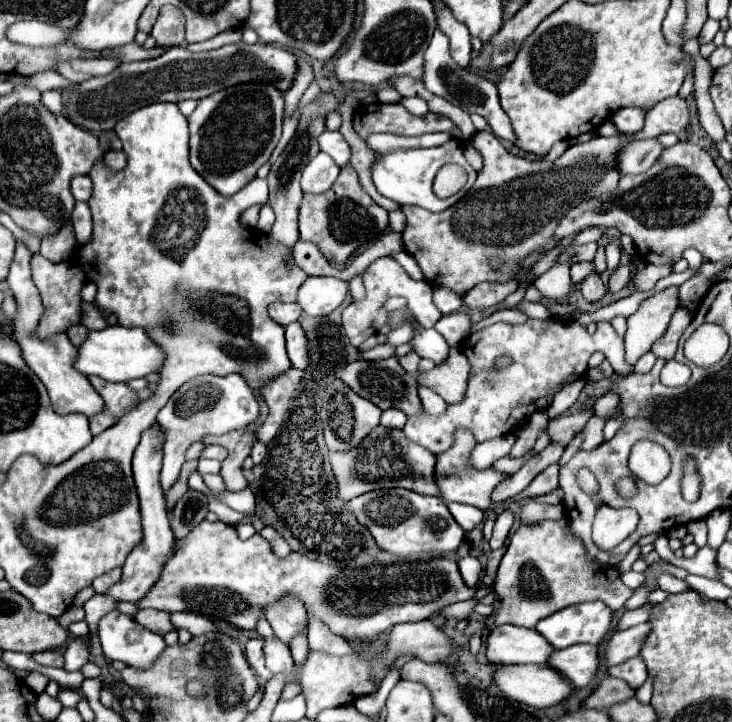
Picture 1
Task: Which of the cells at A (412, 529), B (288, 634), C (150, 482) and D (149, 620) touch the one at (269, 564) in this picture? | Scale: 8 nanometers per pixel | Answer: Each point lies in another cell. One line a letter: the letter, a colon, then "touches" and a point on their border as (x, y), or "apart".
A: touches (442, 555)
B: touches (285, 597)
C: touches (160, 574)
D: touches (156, 609)

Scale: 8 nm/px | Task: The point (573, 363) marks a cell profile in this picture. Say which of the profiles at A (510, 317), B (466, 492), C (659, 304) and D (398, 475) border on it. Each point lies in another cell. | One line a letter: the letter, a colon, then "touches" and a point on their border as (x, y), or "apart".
A: touches (499, 322)
B: touches (454, 440)
C: touches (624, 355)
D: touches (418, 444)

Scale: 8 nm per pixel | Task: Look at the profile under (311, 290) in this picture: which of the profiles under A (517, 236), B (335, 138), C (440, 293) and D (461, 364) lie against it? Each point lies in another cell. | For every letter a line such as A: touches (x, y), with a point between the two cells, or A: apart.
A: apart
B: apart
C: apart
D: apart

